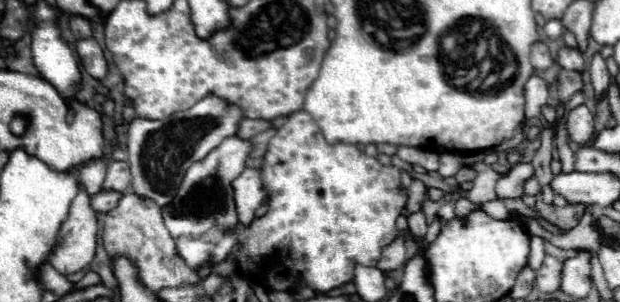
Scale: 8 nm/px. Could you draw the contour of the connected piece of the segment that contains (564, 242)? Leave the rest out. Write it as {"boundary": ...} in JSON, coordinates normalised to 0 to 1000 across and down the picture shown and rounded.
{"boundary":[[[948,692],[948,705],[939,719],[935,745],[919,758],[913,778],[890,778],[884,765],[877,765],[865,725],[855,725],[855,752],[852,765],[861,778],[877,785],[881,798],[887,798],[890,811],[903,818],[903,825],[952,825],[952,831],[965,831],[965,818],[971,811],[971,785],[965,778],[965,765],[958,752],[948,745],[948,725],[955,725],[955,699]]]}

